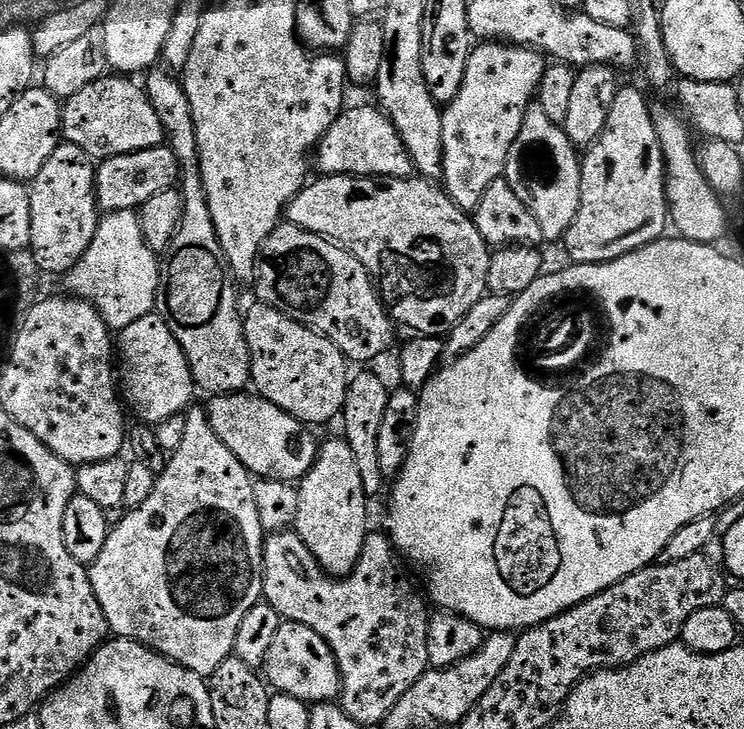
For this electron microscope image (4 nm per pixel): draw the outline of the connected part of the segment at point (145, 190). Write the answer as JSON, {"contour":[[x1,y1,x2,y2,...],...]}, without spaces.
{"contour":[[166,146,115,156,103,161,96,169,96,203,104,214,118,210,136,212,146,202,150,202,154,194,176,188,180,173,178,158,174,158]]}

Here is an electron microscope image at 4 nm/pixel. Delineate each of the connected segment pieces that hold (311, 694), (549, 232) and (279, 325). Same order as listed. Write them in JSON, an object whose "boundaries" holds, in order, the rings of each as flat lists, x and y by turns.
{"boundaries":[[[281,623,270,654,266,654,262,672,277,693,292,695,305,702,332,702,340,695,340,668,336,665,336,655,310,626]],[[538,106,528,109,528,119,512,147,512,155,504,168,508,185,528,201,528,208,538,218,545,241,563,241,570,230,582,202,582,160,578,149,566,138,563,127,550,118]],[[253,303,253,308,247,309,244,321,244,340,248,343,248,353,252,359,251,387,259,395,265,396,274,406,286,410,295,420,305,426,324,424,341,415,344,411,348,381,350,379,349,361,344,355,322,334,310,330,306,325,293,320,287,312,271,308,269,304]]]}

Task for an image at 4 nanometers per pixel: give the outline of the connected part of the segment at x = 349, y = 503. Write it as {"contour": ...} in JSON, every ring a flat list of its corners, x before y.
{"contour":[[343,438,328,440,319,445,314,466,299,481,300,505,294,530,306,542,310,554,328,571,330,576,341,578,349,576,358,566,362,546,370,531,368,525,368,500,370,493,362,486,362,473,358,471,358,461,354,459,354,450,350,450,348,441]]}

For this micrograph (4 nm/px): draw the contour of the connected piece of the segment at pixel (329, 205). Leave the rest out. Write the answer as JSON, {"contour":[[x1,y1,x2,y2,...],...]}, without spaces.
{"contour":[[321,175,319,179,313,179,305,184,302,191,292,201,286,213,287,223,298,226,302,230,310,230,319,236,324,236,327,240,332,240,340,245,341,248,345,248,354,258,358,258,358,262,362,262,364,269,372,276,379,291,380,299,384,301,393,321,397,325,403,326,405,324,406,327,413,328,416,331,414,333,419,334,421,337,447,337,449,330,454,326,458,326,458,322,462,322,462,318,466,318,466,314,470,314,470,309,488,292,488,275,490,274,493,249,482,238,482,234,478,234,475,219,465,209,459,208,448,197,447,191,439,183,428,178]]}

